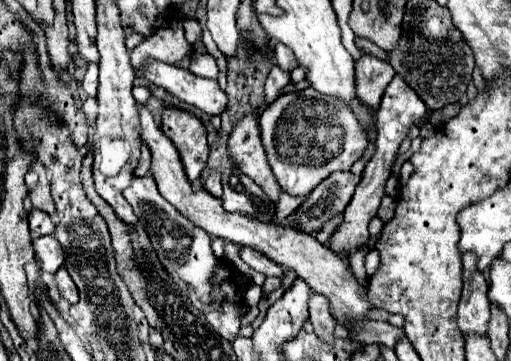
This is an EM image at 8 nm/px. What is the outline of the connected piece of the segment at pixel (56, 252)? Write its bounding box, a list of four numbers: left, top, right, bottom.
[34,236,64,272]

